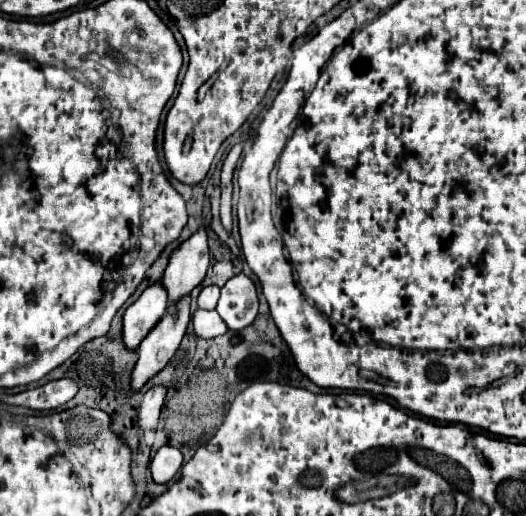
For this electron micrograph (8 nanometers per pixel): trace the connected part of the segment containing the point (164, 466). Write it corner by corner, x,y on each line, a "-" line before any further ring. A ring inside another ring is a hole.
163,446
159,448
159,452
153,456
151,460
151,476
157,484
167,484
175,478
175,474
179,472
183,464
183,456
175,446

